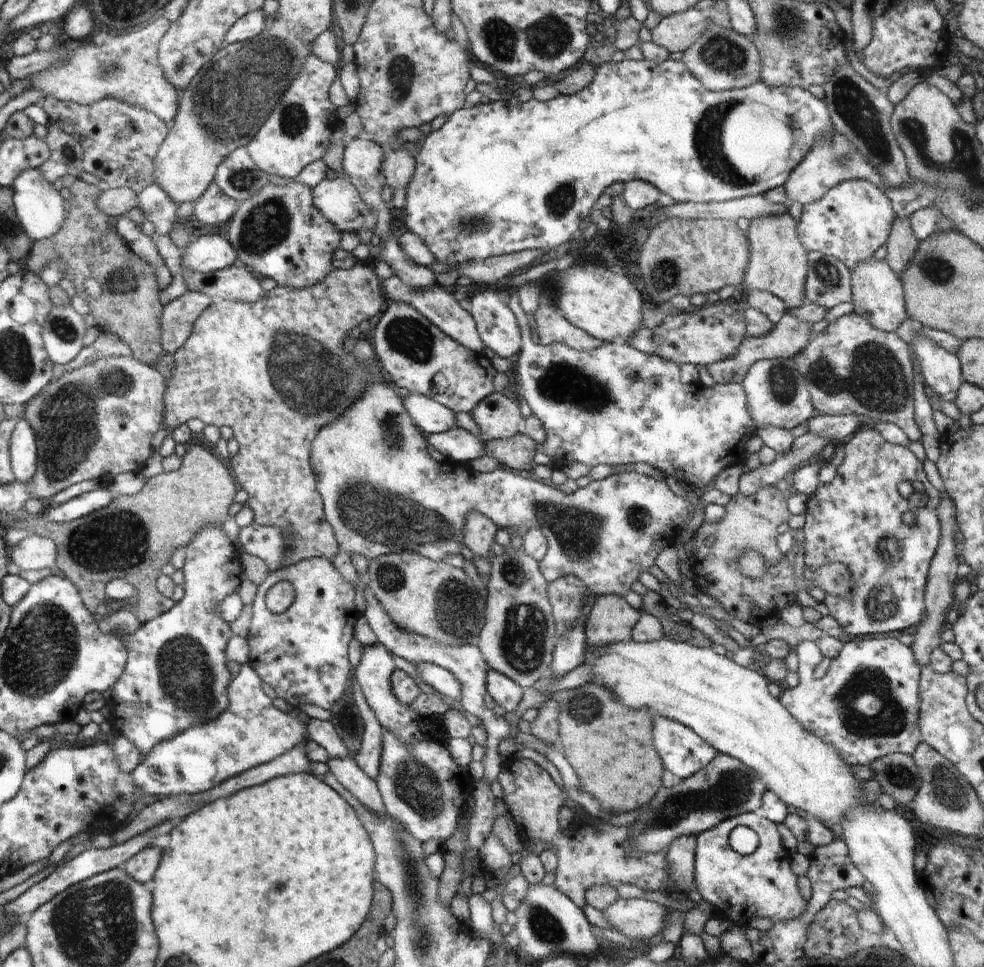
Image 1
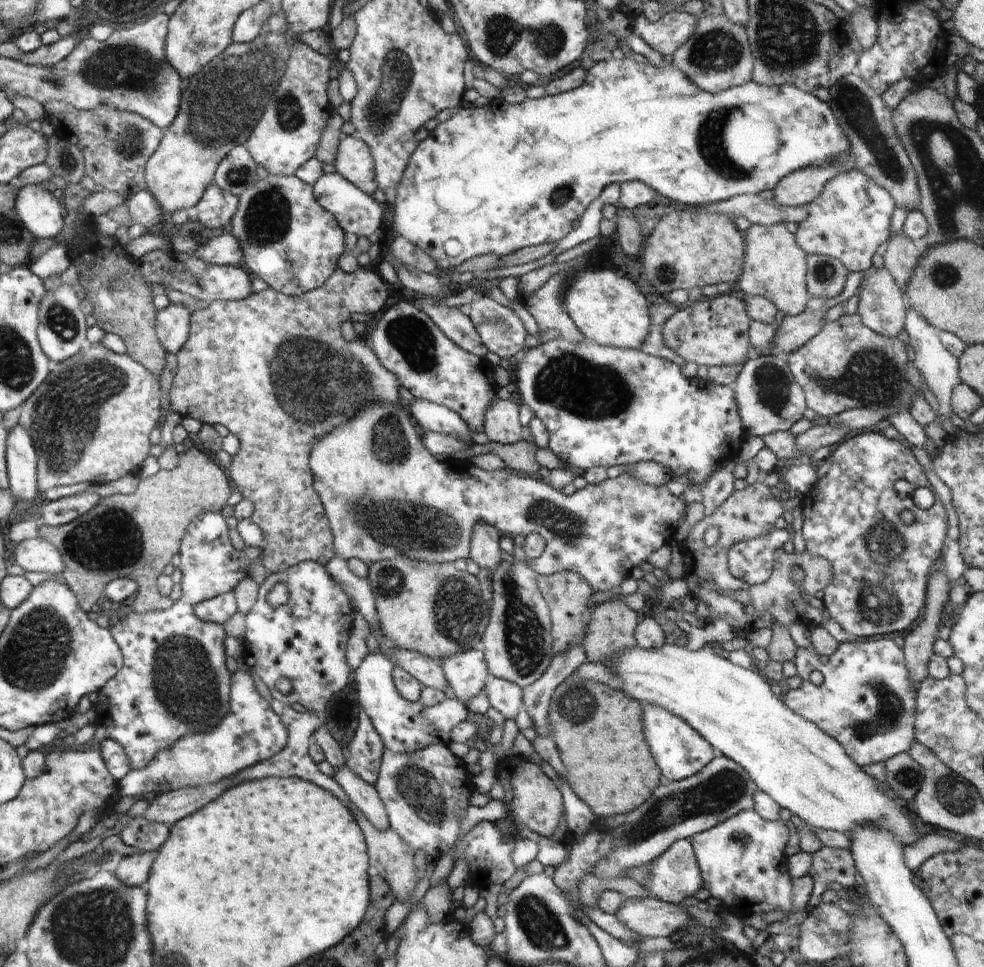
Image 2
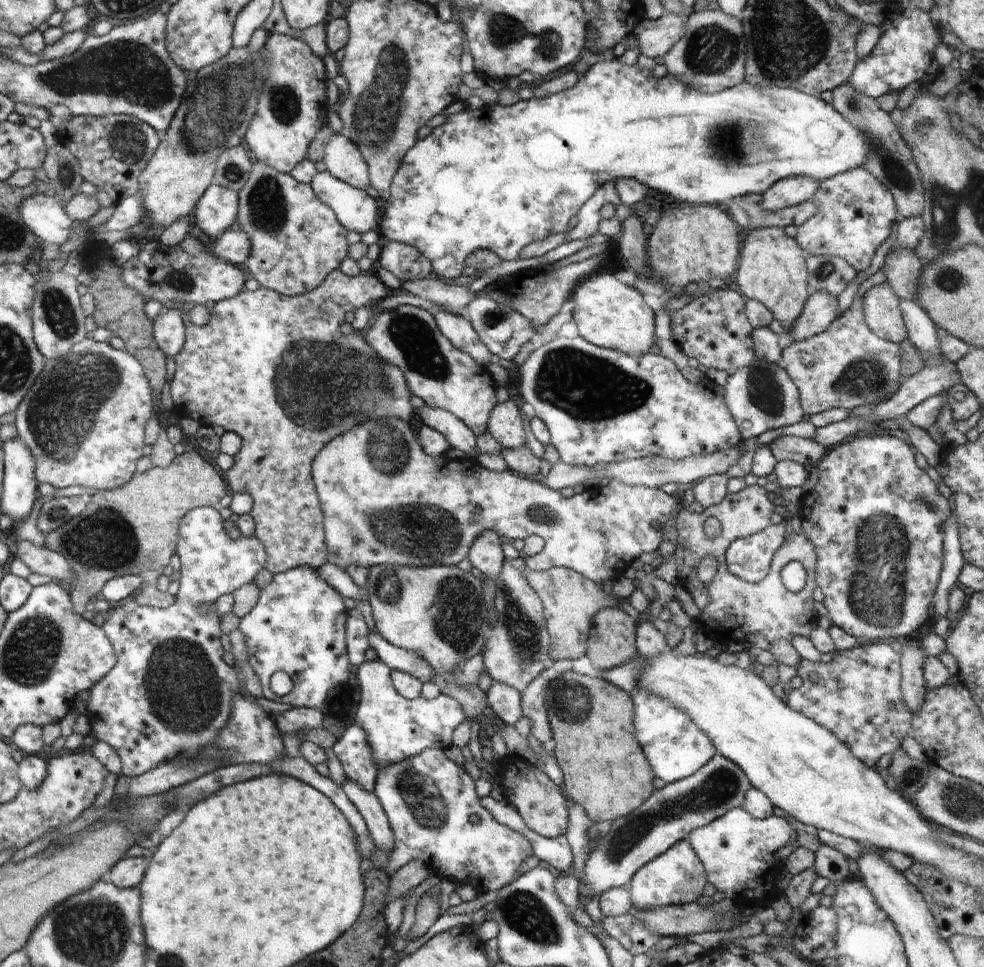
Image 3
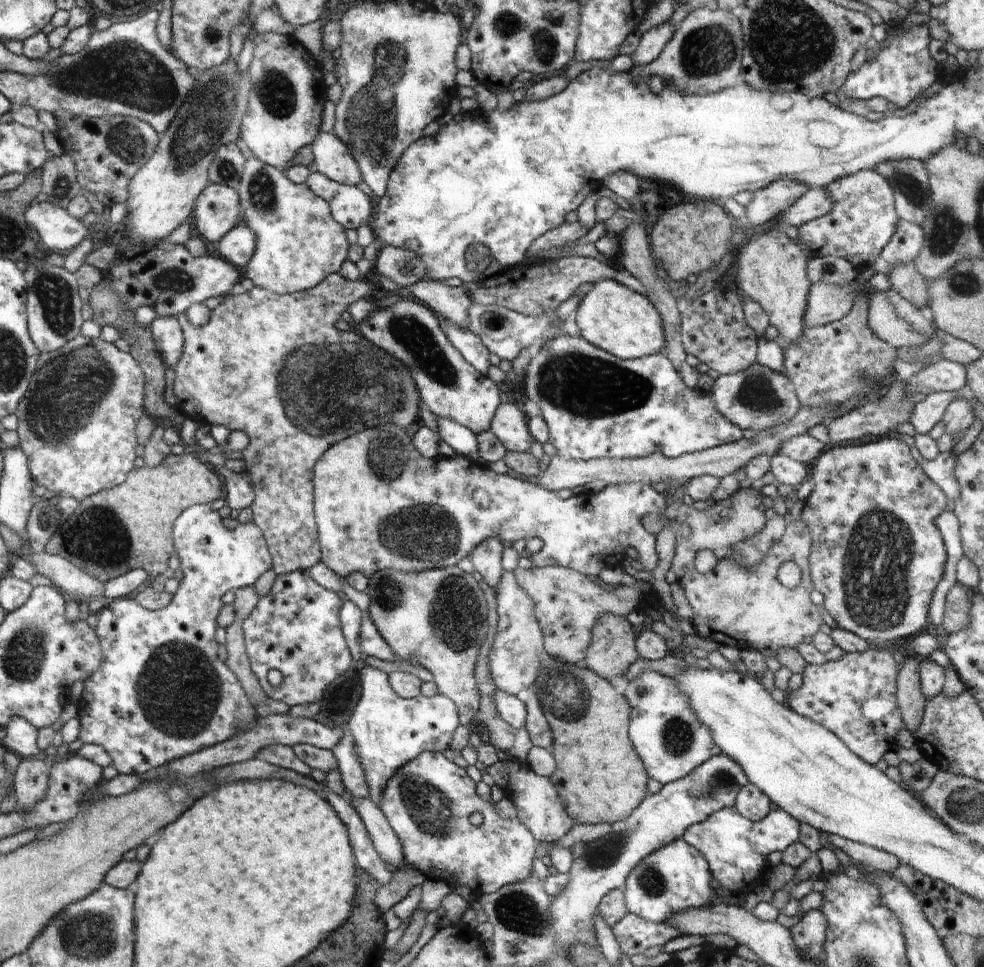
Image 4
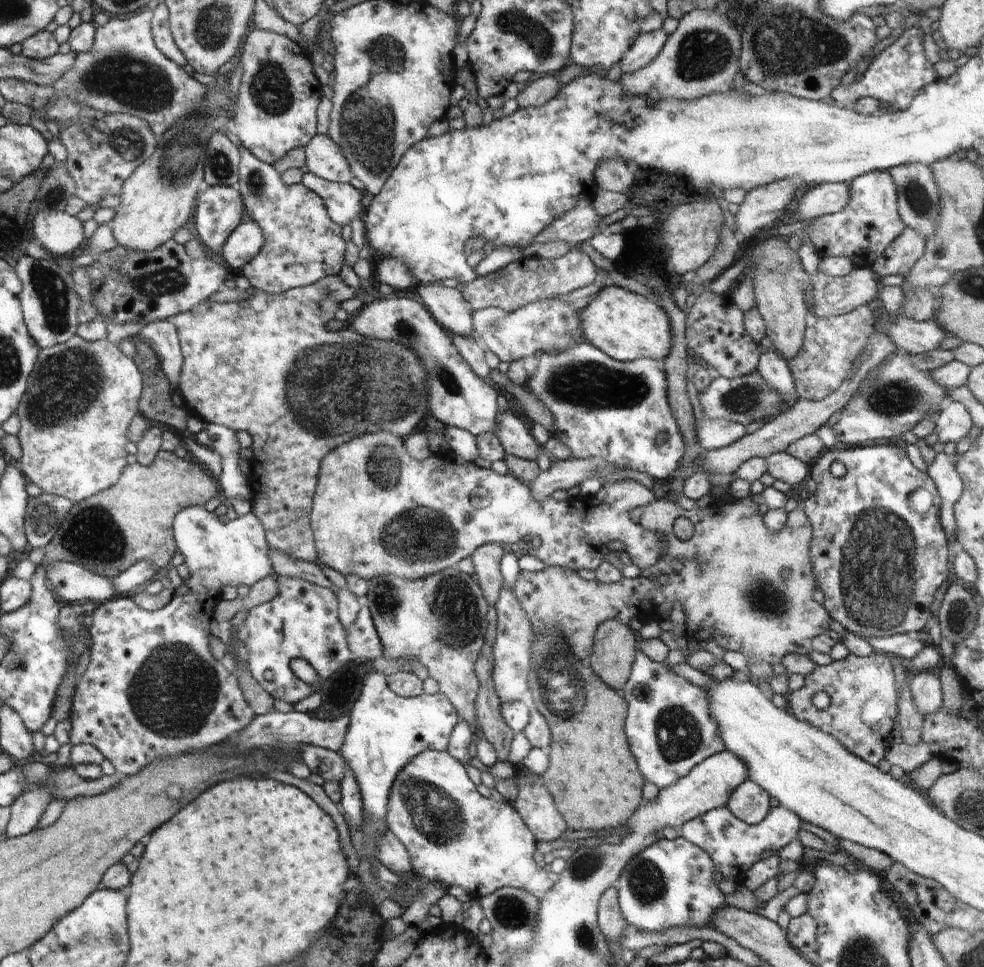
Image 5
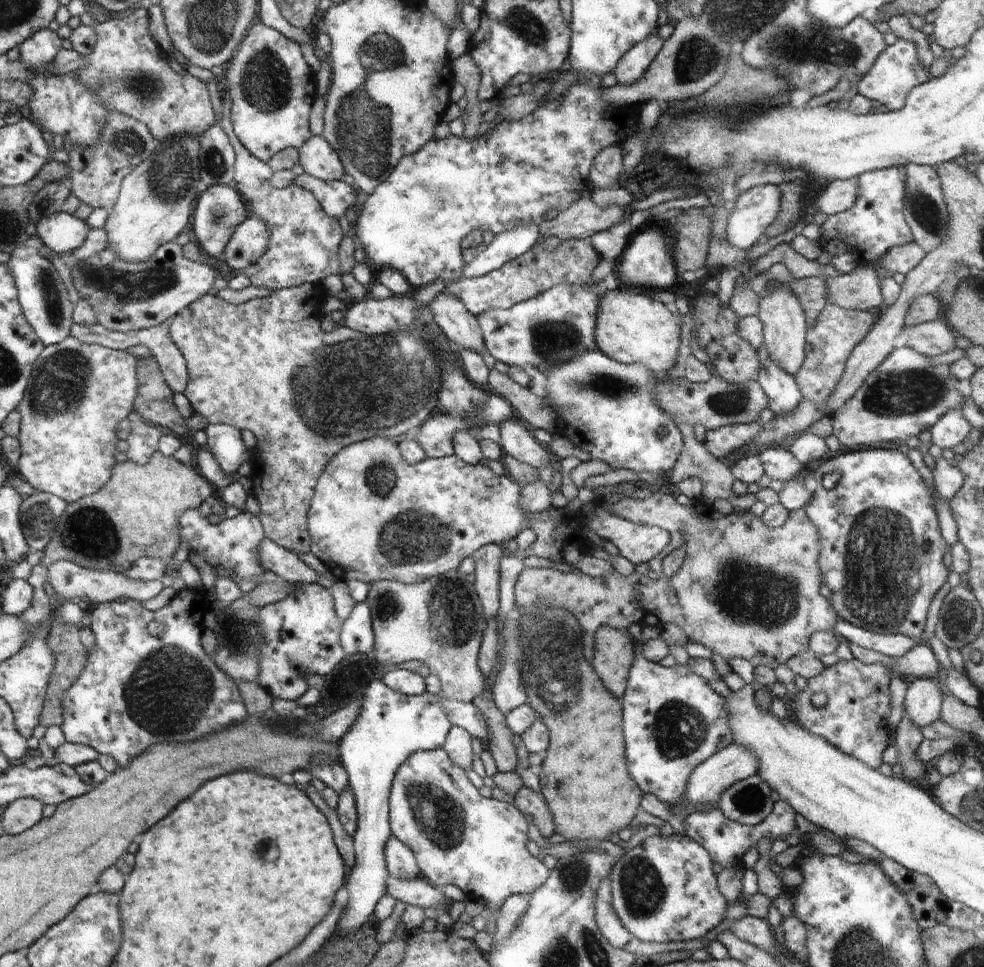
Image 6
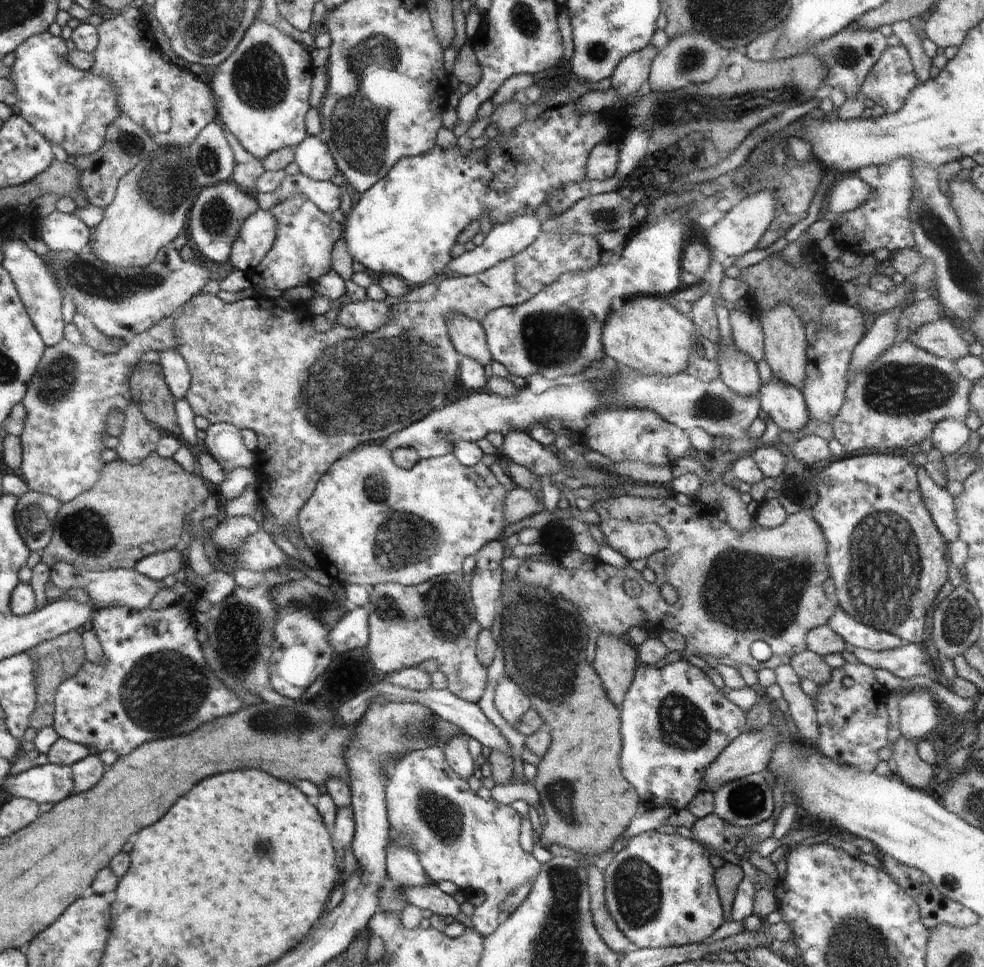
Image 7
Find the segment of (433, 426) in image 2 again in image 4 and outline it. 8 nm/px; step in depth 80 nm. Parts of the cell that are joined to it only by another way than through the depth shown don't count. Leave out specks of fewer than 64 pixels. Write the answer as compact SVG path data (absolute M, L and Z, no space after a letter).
M437 416L437 422L439 436L443 437L444 442L447 442L456 454L468 457L473 461L477 460L479 457L477 435L448 417Z

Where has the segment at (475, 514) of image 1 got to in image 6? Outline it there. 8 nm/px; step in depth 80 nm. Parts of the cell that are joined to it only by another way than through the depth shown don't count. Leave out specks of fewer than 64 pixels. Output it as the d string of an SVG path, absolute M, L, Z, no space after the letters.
M488 543L473 556L476 576L474 585L486 620L496 617L499 611L499 564L506 553L504 546Z

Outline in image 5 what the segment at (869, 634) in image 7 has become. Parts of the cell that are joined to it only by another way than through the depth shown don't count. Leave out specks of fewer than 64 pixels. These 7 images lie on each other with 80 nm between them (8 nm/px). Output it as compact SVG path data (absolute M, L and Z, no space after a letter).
M904 633L887 637L860 637L870 643L874 651L880 653L894 654L906 661L912 660L926 646L928 642L924 634Z

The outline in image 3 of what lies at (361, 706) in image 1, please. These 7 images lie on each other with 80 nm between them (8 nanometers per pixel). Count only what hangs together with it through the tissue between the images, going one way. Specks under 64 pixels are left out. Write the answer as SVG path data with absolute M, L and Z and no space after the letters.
M355 723L331 746L341 760L346 778L372 791L377 779L377 760L370 748L367 732Z

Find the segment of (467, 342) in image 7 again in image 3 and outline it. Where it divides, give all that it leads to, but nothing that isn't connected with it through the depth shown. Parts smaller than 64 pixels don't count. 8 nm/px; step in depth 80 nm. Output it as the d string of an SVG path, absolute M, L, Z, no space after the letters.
M432 275L420 280L402 281L401 286L420 298L434 302L439 309L446 309L453 313L458 313L475 296L470 293L468 287L451 285L449 281Z

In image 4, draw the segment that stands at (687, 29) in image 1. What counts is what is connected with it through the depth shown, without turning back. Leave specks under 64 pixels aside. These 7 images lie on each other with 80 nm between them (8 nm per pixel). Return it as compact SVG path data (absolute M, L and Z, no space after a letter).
M664 21L642 33L640 43L631 55L633 66L649 65L662 52L665 44L673 37L676 28L669 21Z

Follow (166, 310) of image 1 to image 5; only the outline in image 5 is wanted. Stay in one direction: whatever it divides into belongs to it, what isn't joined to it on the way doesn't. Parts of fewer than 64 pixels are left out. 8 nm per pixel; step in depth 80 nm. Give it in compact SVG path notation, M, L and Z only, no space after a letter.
M169 319L152 321L129 340L133 341L136 337L144 339L151 345L162 362L163 371L167 373L173 387L177 388L182 374L183 349L175 324Z

